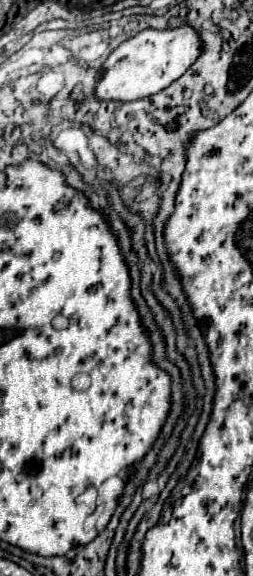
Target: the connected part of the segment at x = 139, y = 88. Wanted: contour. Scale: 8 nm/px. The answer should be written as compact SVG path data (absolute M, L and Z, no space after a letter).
M190 25L176 29L146 29L118 45L102 65L102 75L94 87L100 101L136 101L150 97L174 83L200 55L200 37Z

